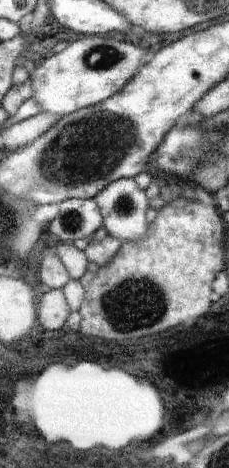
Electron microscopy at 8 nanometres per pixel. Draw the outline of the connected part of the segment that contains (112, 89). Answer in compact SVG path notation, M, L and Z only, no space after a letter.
M84 37L70 43L60 53L41 60L33 72L31 99L43 108L41 113L64 116L81 108L101 104L102 101L121 92L149 58L149 51L132 42L117 41L111 37Z

